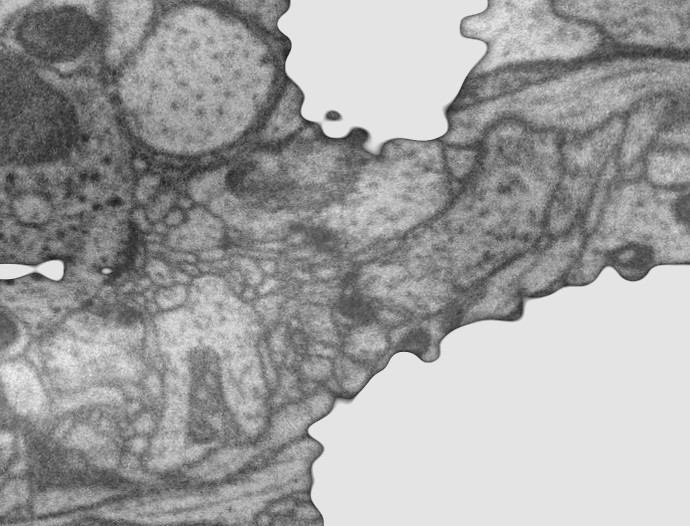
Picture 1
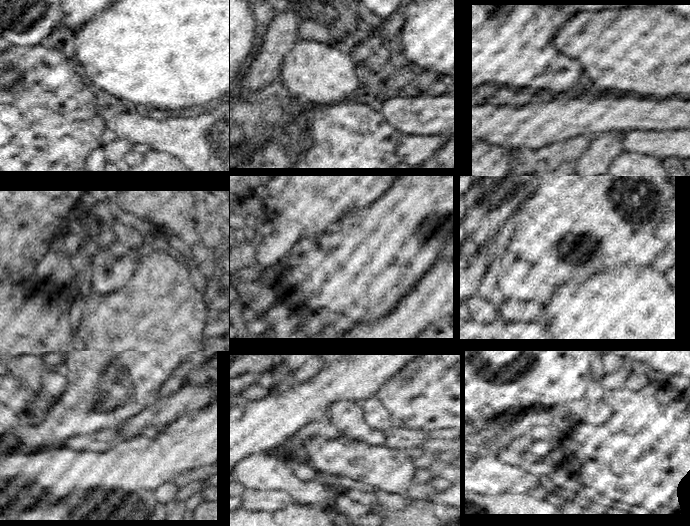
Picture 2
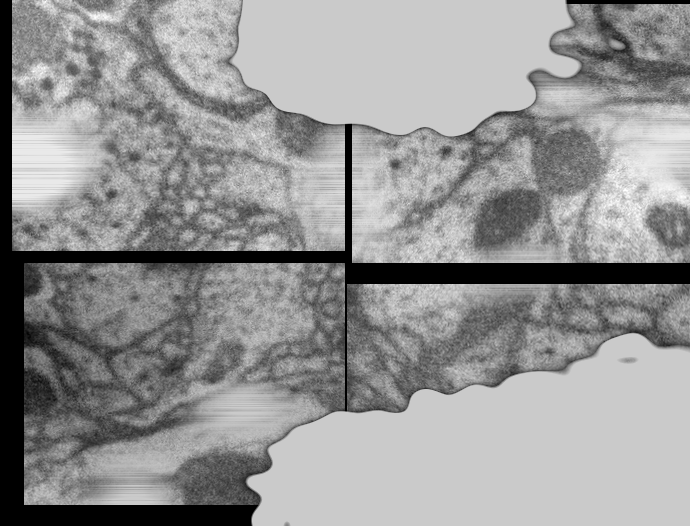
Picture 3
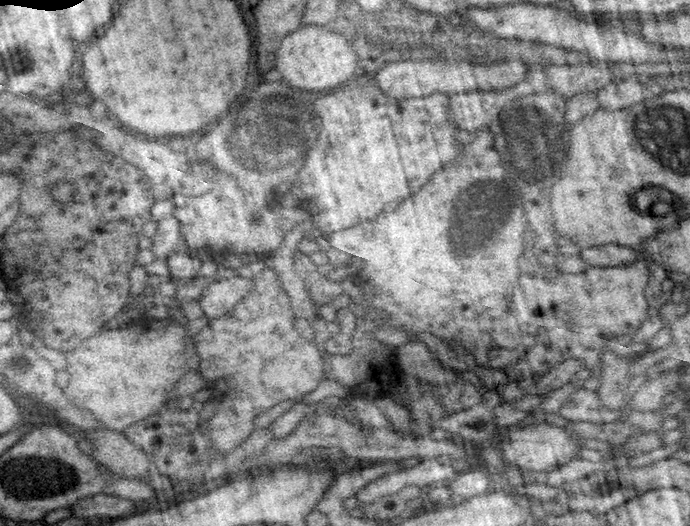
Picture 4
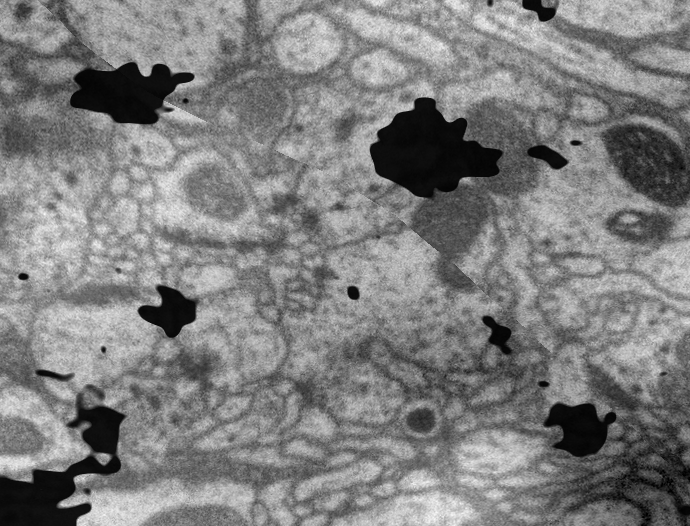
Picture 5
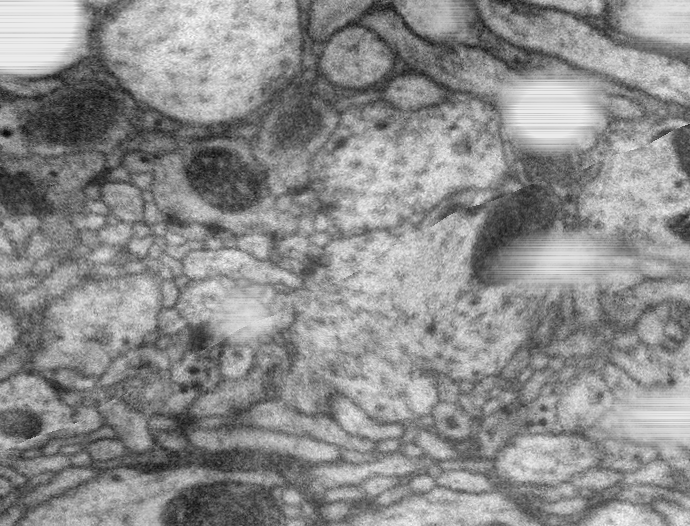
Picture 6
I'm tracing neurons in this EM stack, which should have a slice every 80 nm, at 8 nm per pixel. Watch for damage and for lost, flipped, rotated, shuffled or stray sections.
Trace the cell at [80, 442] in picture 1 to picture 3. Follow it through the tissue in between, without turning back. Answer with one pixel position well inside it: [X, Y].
[146, 374]

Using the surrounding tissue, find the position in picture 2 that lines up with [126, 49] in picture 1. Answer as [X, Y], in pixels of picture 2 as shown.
[84, 21]

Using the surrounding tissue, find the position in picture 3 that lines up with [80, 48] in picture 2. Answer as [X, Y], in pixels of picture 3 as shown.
[151, 29]

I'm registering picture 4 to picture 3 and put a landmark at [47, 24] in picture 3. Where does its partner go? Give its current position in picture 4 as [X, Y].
[8, 117]

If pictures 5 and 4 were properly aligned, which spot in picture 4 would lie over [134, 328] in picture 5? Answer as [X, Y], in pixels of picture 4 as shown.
[167, 354]

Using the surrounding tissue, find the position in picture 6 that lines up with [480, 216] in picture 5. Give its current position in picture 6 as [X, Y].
[547, 211]

